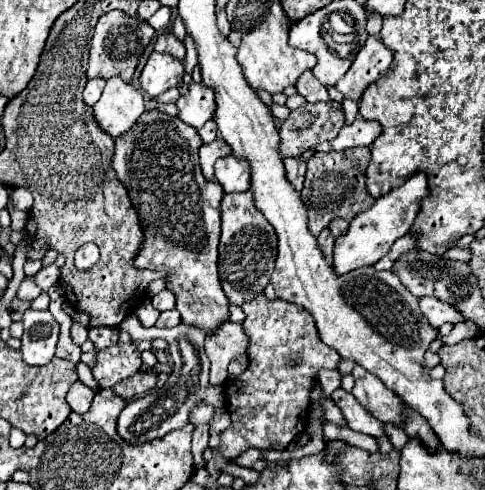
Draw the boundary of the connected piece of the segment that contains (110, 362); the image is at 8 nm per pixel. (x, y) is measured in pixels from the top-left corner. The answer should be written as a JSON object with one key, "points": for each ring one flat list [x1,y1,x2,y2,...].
{"points":[[130,341,128,345,114,345,98,351,98,363,92,369,94,379,102,389,114,387,122,379,138,373,142,365,140,351,136,349,136,343]]}

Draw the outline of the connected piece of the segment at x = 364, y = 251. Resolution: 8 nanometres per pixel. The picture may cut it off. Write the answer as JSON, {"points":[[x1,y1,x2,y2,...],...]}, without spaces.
{"points":[[416,173,404,185,378,197,370,209,358,213,352,219,348,231,336,239,334,259,332,259,334,273,344,275,348,271,374,265,380,257,384,257,390,251,392,243,410,231,412,221,416,219,416,215,420,211,420,201,426,195,428,195,428,181,426,181,424,173]]}

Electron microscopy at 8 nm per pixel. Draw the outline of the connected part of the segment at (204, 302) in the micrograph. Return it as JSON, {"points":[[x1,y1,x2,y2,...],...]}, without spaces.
{"points":[[144,111,136,125,116,139,112,167,128,189,144,231,144,243,134,265,166,273,182,323,212,333,228,321,228,299,218,279,220,201,224,191,218,181,208,181,202,175,198,165,200,145,198,131,178,117]]}

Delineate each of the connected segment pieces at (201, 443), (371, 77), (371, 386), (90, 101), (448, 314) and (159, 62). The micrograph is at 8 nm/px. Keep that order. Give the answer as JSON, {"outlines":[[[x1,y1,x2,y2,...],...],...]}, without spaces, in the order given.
{"outlines":[[[194,425,192,433,192,455,194,455,194,467,204,467,202,451,208,447,208,427,206,425]],[[368,37,348,73,336,83,336,89,354,101,360,101,364,89,388,73,390,63,390,49,386,49,378,37]],[[356,365,352,375,356,379,352,395,364,405,364,409,382,423,404,427,404,401,400,401,396,393,386,389,386,385,378,377,372,377,372,373,368,373,364,367]],[[92,79,92,81,88,81,88,85,84,89,84,95,82,95,84,97,84,103,88,107,94,107,94,103,100,99,100,93,102,93,104,85,106,85,104,79]],[[422,297,422,299,420,299,420,309,422,309,422,313,428,317,428,321,430,321,432,325,436,325,436,329,438,329,440,325,444,325,444,323,456,325,456,323,464,321,464,317,460,317,460,311,452,309,452,305,444,303,444,301,436,299,436,297]],[[152,53,148,63,140,75,140,85,150,97,158,97,160,93,176,87,184,77,184,65,180,59,168,53]]]}

